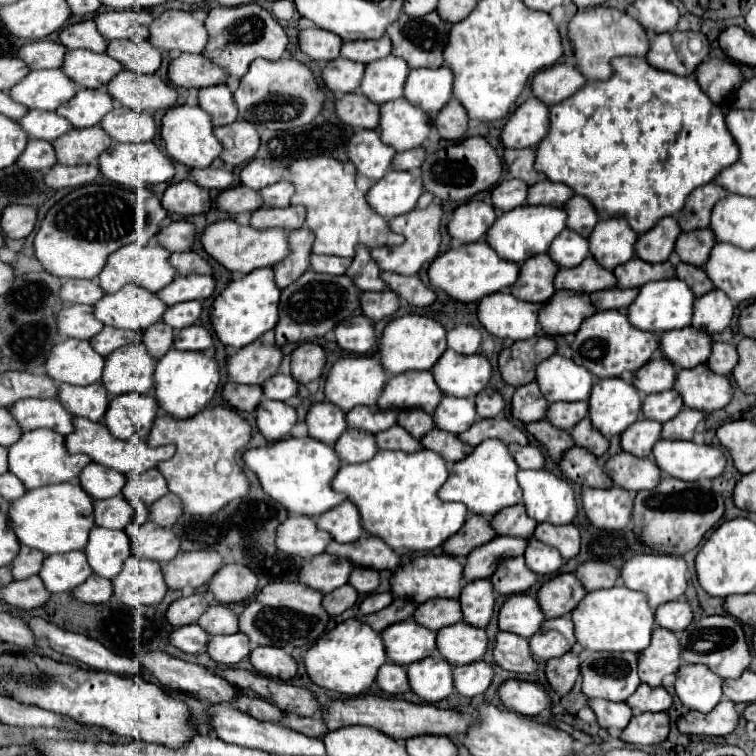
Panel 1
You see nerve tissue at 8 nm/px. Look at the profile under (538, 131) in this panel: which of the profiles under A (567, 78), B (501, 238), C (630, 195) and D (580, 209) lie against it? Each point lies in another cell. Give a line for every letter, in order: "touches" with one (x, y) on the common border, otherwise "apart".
A: touches (540, 101)
B: apart
C: touches (547, 129)
D: apart

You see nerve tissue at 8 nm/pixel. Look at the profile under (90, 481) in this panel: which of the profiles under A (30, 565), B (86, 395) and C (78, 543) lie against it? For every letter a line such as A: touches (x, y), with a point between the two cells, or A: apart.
A: apart
B: apart
C: touches (84, 490)

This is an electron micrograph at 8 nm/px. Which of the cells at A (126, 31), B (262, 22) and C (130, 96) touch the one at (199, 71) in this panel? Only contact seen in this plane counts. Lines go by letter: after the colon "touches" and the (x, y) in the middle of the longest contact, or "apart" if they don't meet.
A: apart
B: touches (217, 66)
C: touches (172, 84)

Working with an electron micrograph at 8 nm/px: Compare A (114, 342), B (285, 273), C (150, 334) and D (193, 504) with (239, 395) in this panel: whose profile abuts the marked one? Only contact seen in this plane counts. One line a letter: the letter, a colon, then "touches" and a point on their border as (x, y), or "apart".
A: apart
B: apart
C: apart
D: touches (234, 409)

